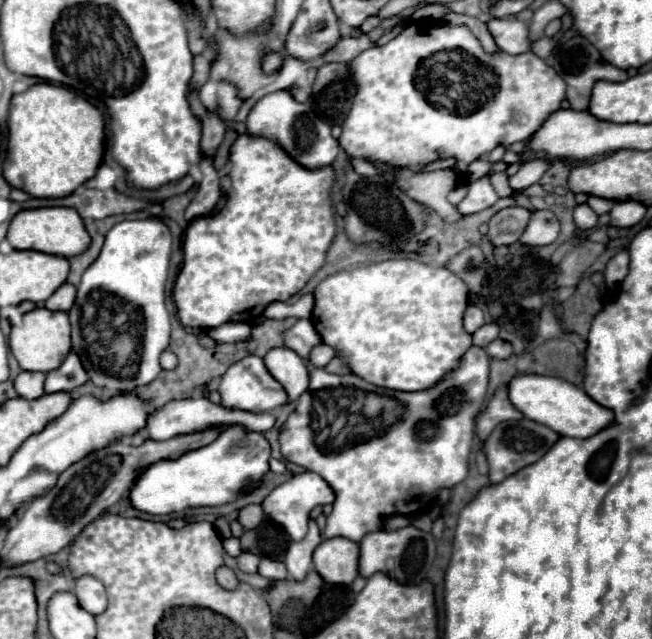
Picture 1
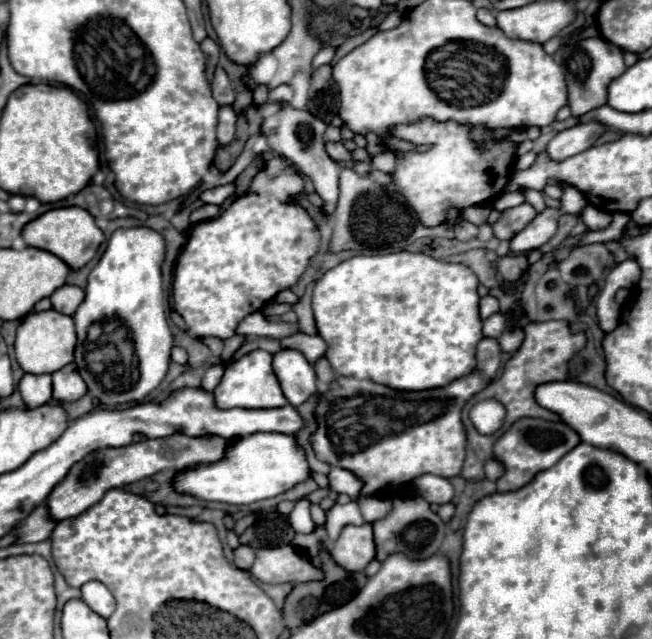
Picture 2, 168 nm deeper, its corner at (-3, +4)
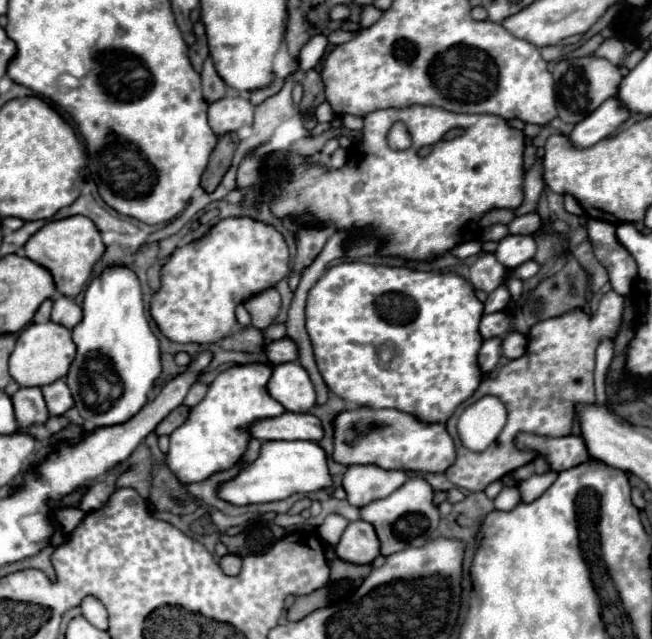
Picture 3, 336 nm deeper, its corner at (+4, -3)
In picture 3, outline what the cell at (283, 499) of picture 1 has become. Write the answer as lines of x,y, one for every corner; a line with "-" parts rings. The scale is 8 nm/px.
351,465
343,477
349,503
361,507
375,499
383,499
407,481
405,471
387,471
377,465

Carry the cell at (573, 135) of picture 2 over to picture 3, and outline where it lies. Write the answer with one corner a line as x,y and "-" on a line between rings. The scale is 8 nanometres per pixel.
611,97
597,111
593,111
587,119
579,121
569,137
577,147
591,147
597,141
609,137
629,117
631,117
631,111
623,107
619,97

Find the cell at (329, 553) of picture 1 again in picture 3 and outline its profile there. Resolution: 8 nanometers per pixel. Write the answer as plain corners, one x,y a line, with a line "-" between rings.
359,519
347,525
335,551
341,559
347,559
351,563
371,563
379,555
379,547
381,541
375,533
375,527

